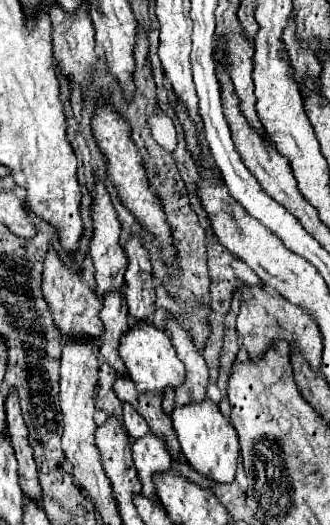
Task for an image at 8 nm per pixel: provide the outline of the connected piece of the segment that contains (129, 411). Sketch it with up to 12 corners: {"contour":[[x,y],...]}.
{"contour":[[128,403],[124,405],[124,429],[130,443],[146,437],[146,421]]}

